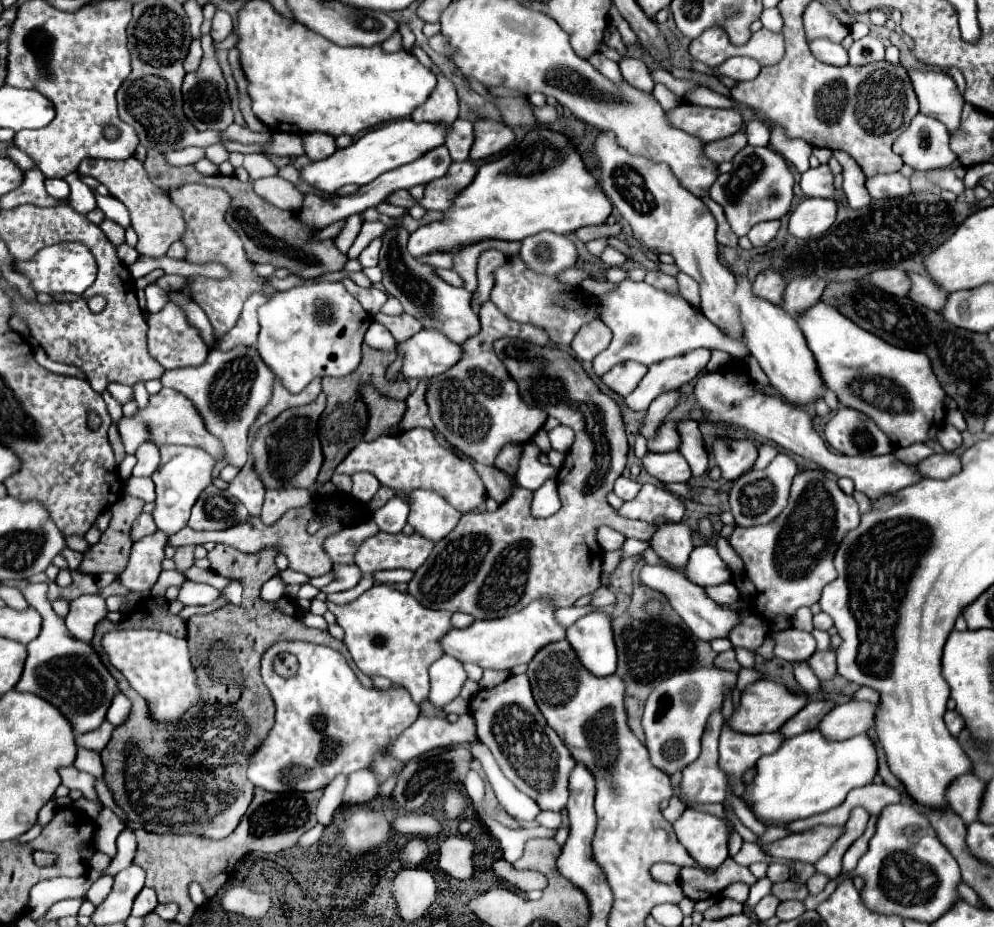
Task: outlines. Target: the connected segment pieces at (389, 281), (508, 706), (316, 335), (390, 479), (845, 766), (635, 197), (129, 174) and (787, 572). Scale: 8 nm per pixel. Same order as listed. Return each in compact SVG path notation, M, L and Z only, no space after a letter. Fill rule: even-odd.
M385 217L381 219L387 225L387 231L381 235L381 255L379 255L379 267L383 269L383 287L391 297L397 297L403 305L403 309L419 319L423 327L433 327L445 333L451 341L463 343L467 337L477 335L481 329L479 317L471 307L471 293L463 287L453 287L439 279L429 265L417 263L415 257L407 251L407 239L409 231L395 225L395 219Z
M511 675L501 685L479 691L469 701L469 711L477 723L479 741L491 749L501 771L515 783L515 787L533 797L541 809L565 809L569 797L567 781L575 767L575 759L557 733L547 727L533 701L527 675Z
M313 281L279 291L257 313L261 323L257 351L291 393L299 393L315 377L353 373L361 361L365 331L371 325L371 315L339 281Z
M409 429L397 435L381 435L375 441L361 441L351 453L337 465L335 473L353 475L359 471L373 473L381 485L387 485L397 491L401 499L411 489L431 489L447 499L457 511L467 513L479 507L485 501L485 485L475 473L473 465L457 459L453 453L443 449L429 429Z
M817 729L787 739L773 755L757 761L757 777L743 795L749 809L763 819L797 821L839 807L847 793L855 787L873 783L877 775L875 741L867 735L857 735L845 741L827 741Z
M599 133L595 149L597 159L601 161L601 189L611 199L613 207L619 209L621 217L631 225L635 239L655 253L673 255L677 267L693 277L701 287L701 313L713 325L723 329L727 337L743 339L739 309L733 299L735 275L719 263L715 219L707 205L683 189L667 165L655 165L649 159L643 161L643 157L629 155L615 143L611 133Z
M135 157L123 161L81 161L77 171L81 175L95 177L99 183L103 183L109 189L109 193L115 199L119 199L131 211L133 229L139 237L137 251L141 255L165 255L169 245L173 243L173 237L183 237L185 233L183 211L171 201L167 193L163 193L159 187L155 187L149 181L143 163L137 161Z
M821 467L797 473L789 505L777 519L747 529L735 527L729 537L729 545L745 563L745 575L755 585L753 611L769 623L777 615L793 617L799 607L815 605L823 587L837 577L833 557L839 541L859 525L859 519L857 501L829 481Z

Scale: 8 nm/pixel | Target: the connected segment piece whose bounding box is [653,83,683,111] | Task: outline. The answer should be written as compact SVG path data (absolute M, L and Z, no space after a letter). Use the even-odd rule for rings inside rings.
M655 83L653 95L659 99L659 103L661 103L661 107L663 107L665 111L671 111L671 109L675 109L679 103L683 103L683 97L675 95L673 91L669 91L663 83Z

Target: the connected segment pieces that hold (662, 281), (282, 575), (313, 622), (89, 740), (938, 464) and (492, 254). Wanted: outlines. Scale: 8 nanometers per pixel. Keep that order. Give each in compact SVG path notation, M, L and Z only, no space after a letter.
M649 271L647 273L647 277L645 277L645 283L649 283L651 287L655 287L655 289L663 289L663 291L667 291L667 293L671 293L671 295L677 295L679 293L679 287L677 287L677 279L675 277L671 277L671 275L665 275L665 273L661 273L661 271Z
M285 569L285 571L279 571L277 573L279 575L279 579L285 583L285 585L289 585L289 583L299 583L299 585L303 585L303 583L307 583L307 575L303 575L303 573L297 573L297 571L293 571L293 569Z
M299 613L299 621L303 621L305 625L309 627L315 627L315 629L323 629L327 631L327 621L319 615L311 615L311 613Z
M105 721L101 727L97 727L95 731L89 731L89 733L83 733L77 737L77 745L79 747L85 747L85 749L91 749L91 751L103 751L105 745L109 743L111 739L111 733L113 733L113 725L109 721Z
M941 453L941 455L927 457L927 461L917 463L917 469L923 477L947 479L961 471L961 461L959 461L957 453Z
M489 249L479 257L479 265L477 265L477 279L479 279L479 287L477 287L477 305L481 307L491 293L493 287L493 271L497 267L501 267L505 263L505 255L497 249Z

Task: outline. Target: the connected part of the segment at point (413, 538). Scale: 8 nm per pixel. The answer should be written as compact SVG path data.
M379 531L375 537L369 537L365 539L359 549L355 551L355 565L361 569L361 581L353 587L353 589L347 589L343 593L331 593L327 595L327 601L333 601L337 605L343 605L343 603L351 603L355 601L361 593L365 593L369 587L373 587L373 573L375 571L385 571L385 569L419 569L425 559L429 557L429 553L433 551L435 543L433 541L425 541L423 537L419 537L419 533L413 533L413 535L405 535L405 533L397 533L397 535L391 535L391 533L385 533L385 531Z

